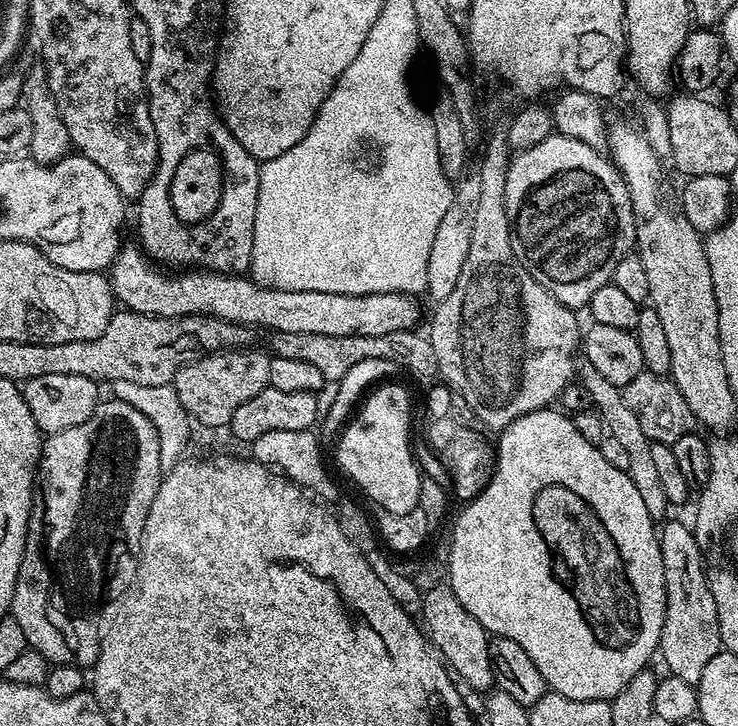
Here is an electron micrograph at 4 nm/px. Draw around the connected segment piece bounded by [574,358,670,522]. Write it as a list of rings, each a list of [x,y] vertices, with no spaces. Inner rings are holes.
[[[586,358],[576,360],[574,376],[578,384],[580,380],[585,394],[592,399],[591,407],[599,412],[601,418],[603,418],[607,435],[613,436],[625,448],[630,461],[627,470],[628,477],[630,482],[634,482],[639,496],[642,497],[643,504],[646,505],[646,510],[650,513],[650,518],[654,522],[663,521],[669,515],[670,505],[665,492],[662,491],[662,477],[654,466],[654,457],[650,455],[650,446],[653,441],[649,440],[648,435],[642,431],[642,426],[638,422],[634,410],[630,410],[630,406],[626,406],[626,398],[621,385],[602,378],[602,374],[598,374],[598,370],[594,370],[594,366]]]

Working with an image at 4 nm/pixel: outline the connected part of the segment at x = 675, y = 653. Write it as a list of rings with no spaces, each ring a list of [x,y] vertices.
[[[668,518],[659,525],[658,539],[660,553],[662,554],[662,570],[664,571],[664,589],[666,590],[666,610],[662,622],[662,634],[658,649],[659,659],[664,659],[664,664],[671,675],[682,678],[682,682],[696,685],[706,671],[706,666],[714,654],[722,651],[720,631],[718,630],[718,606],[714,606],[714,594],[710,594],[708,573],[704,564],[705,549],[696,541],[695,531],[688,528],[680,520]]]

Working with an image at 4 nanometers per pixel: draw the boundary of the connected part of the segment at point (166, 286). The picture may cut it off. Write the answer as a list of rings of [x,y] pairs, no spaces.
[[[121,247],[112,260],[112,295],[129,312],[147,316],[217,316],[235,324],[268,328],[273,332],[302,334],[304,328],[304,290],[265,288],[244,274],[207,270],[165,270],[154,266],[139,247]]]

